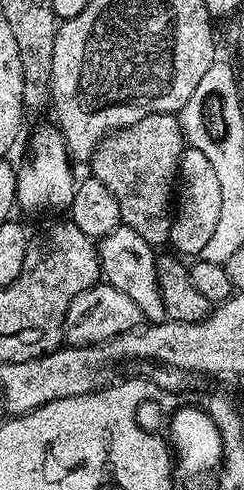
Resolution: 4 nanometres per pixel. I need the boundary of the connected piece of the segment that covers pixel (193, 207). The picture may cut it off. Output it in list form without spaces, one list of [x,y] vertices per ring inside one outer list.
[[[191,148],[185,149],[180,158],[178,174],[182,190],[180,192],[179,189],[179,196],[172,216],[169,243],[171,247],[174,246],[172,248],[177,253],[194,258],[200,254],[203,248],[206,248],[207,241],[214,236],[215,227],[218,225],[219,215],[222,212],[222,188],[220,188],[218,176],[212,173],[212,167],[206,156]]]

